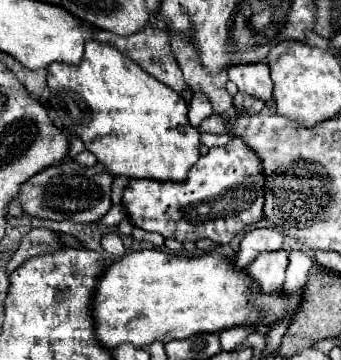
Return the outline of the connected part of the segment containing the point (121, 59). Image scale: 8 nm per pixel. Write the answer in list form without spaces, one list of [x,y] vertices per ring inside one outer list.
[[[89,38],[81,64],[51,64],[47,68],[49,106],[55,108],[63,126],[75,132],[85,148],[115,176],[153,178],[153,180],[185,180],[189,168],[199,160],[199,132],[187,120],[187,104],[169,86],[153,78],[129,56],[107,42]]]

